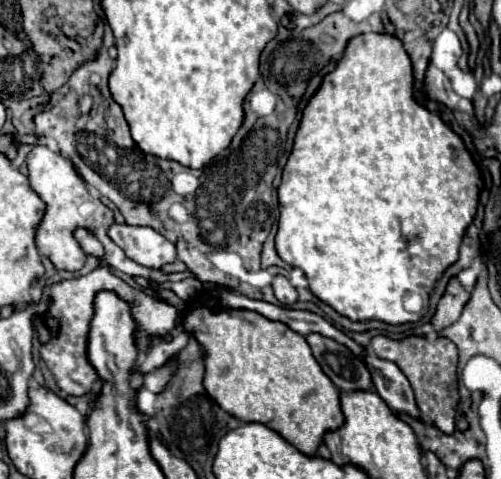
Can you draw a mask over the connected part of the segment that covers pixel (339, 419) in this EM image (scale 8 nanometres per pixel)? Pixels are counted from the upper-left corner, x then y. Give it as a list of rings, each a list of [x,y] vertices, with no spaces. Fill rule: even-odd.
[[[200,296],[196,306],[190,308],[184,318],[184,328],[194,334],[194,338],[204,346],[206,352],[206,392],[218,402],[218,406],[222,406],[222,410],[226,410],[234,418],[242,422],[260,422],[282,434],[282,438],[286,438],[302,454],[316,456],[316,450],[322,444],[322,436],[326,432],[338,430],[344,424],[344,414],[340,408],[340,390],[322,372],[304,336],[290,330],[282,322],[264,318],[258,312],[232,310],[230,314],[214,314],[212,306],[214,302],[210,302],[210,298]]]

